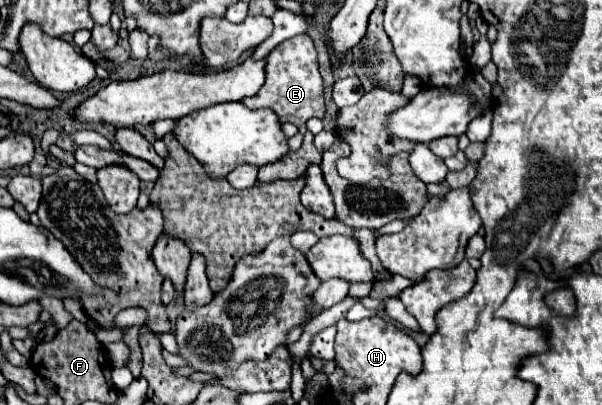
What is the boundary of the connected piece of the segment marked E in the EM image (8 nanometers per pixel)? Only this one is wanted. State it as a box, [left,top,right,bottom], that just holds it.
[242,34,324,126]

